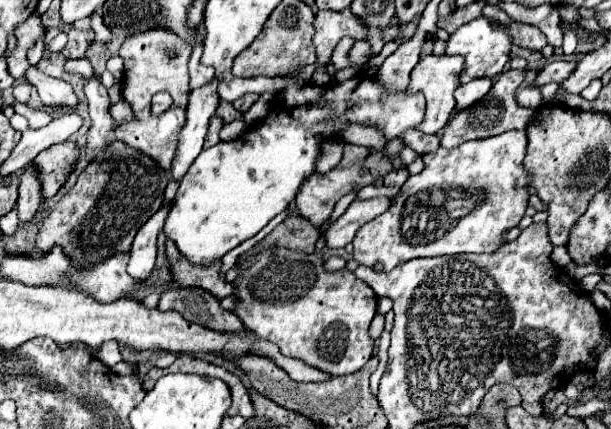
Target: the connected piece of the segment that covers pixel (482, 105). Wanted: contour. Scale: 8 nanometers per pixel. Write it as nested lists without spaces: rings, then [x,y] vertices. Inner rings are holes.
[[[511,68],[505,70],[497,78],[491,92],[487,92],[487,96],[483,100],[479,100],[479,104],[473,104],[469,110],[463,110],[463,112],[453,116],[453,120],[449,122],[449,126],[445,128],[445,132],[441,136],[441,146],[443,148],[455,148],[467,140],[489,138],[489,136],[497,136],[497,134],[507,132],[507,130],[525,129],[535,115],[535,111],[519,106],[516,101],[515,88],[523,80],[525,80],[525,70],[511,70]]]

